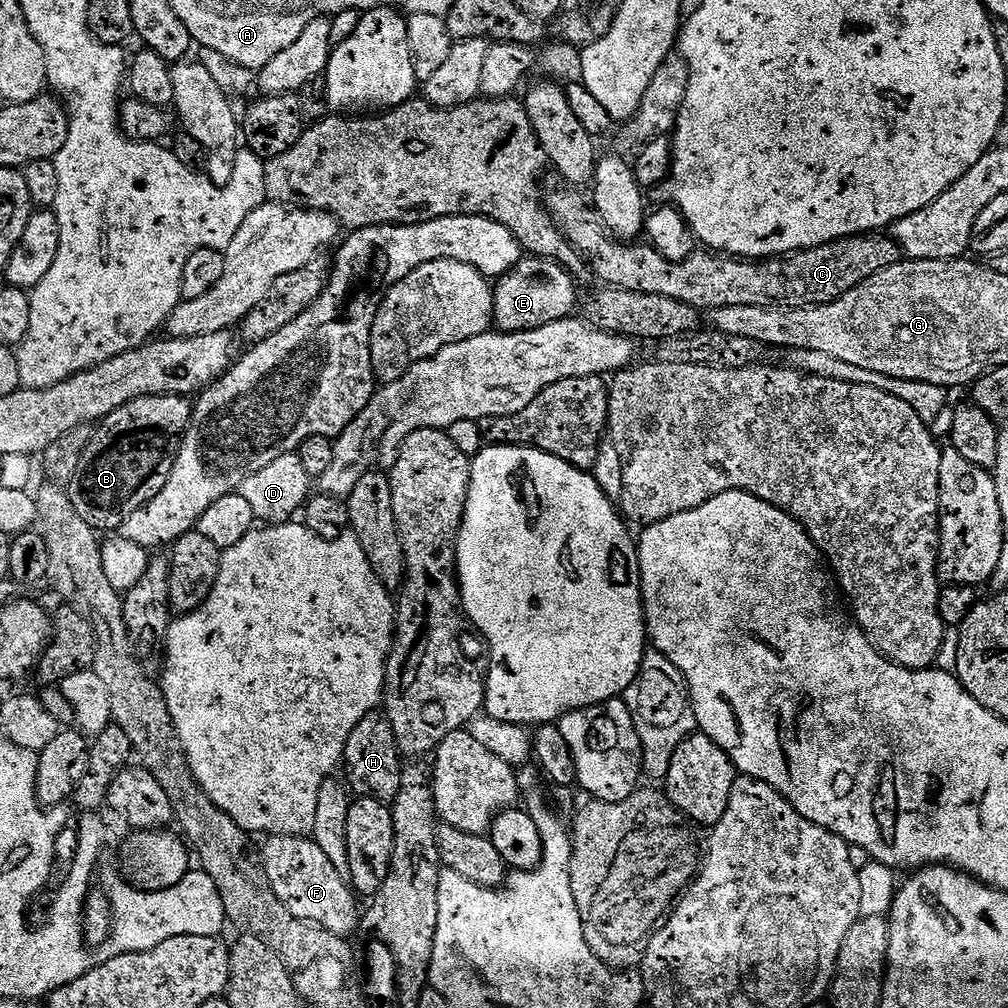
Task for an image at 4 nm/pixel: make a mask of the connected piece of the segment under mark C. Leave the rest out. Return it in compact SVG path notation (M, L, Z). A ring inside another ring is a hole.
M563 187L554 189L549 196L547 193L543 197L544 206L558 230L590 265L594 276L596 272L597 278L604 280L600 282L624 292L674 298L697 310L726 306L790 309L829 304L902 259L900 246L891 235L865 234L766 260L742 260L711 250L697 250L682 262L670 262L647 242L621 242L613 238L596 215L593 205L576 193L579 191Z

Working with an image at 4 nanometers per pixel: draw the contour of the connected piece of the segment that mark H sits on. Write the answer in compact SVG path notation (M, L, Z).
M373 714L362 718L362 722L354 726L344 747L342 772L348 775L347 787L352 792L356 791L357 797L391 805L396 799L404 773L400 760L402 761L402 753L396 744L394 730L390 726L388 717L383 714Z

